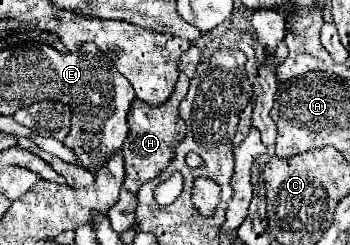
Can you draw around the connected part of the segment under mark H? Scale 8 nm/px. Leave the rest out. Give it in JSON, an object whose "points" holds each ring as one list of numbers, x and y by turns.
{"points":[[181,73,173,95,163,105,151,107,143,101,137,101,137,99,133,101,133,107,131,107,129,117,127,117,129,135,127,135,125,145,123,145,123,159,125,159,123,187,127,191,137,193,137,189,141,185,151,181,153,177,159,177,163,173,163,169,173,161,173,153,175,153,177,145,185,139,185,125,179,117,179,103,181,103,181,99,185,99,185,93,189,89,189,81,191,79]]}

